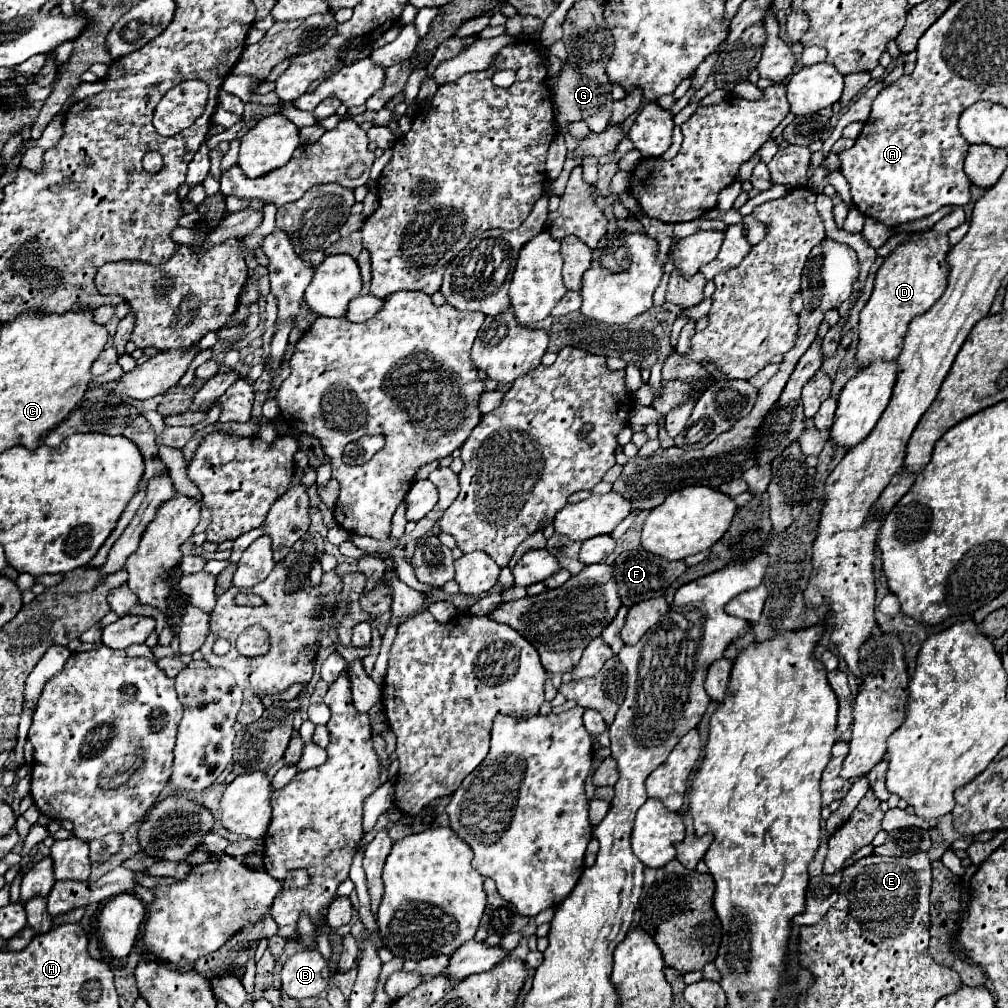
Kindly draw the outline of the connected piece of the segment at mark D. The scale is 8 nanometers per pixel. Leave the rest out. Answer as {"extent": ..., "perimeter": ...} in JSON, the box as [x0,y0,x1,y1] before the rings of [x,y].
{"extent":[854,232,950,368],"perimeter":[[[924,232],[922,238],[900,244],[882,264],[876,274],[876,284],[870,300],[860,312],[860,342],[856,348],[854,364],[868,368],[876,360],[896,360],[902,350],[902,338],[908,324],[928,312],[942,296],[946,286],[946,254],[950,250],[946,234]]]}

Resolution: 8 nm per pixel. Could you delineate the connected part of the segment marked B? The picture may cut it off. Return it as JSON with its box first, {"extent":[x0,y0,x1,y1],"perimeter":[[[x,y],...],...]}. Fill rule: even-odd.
{"extent":[282,948,328,998],"perimeter":[[[316,948],[296,952],[282,966],[282,988],[292,998],[320,996],[328,982],[328,962]]]}

